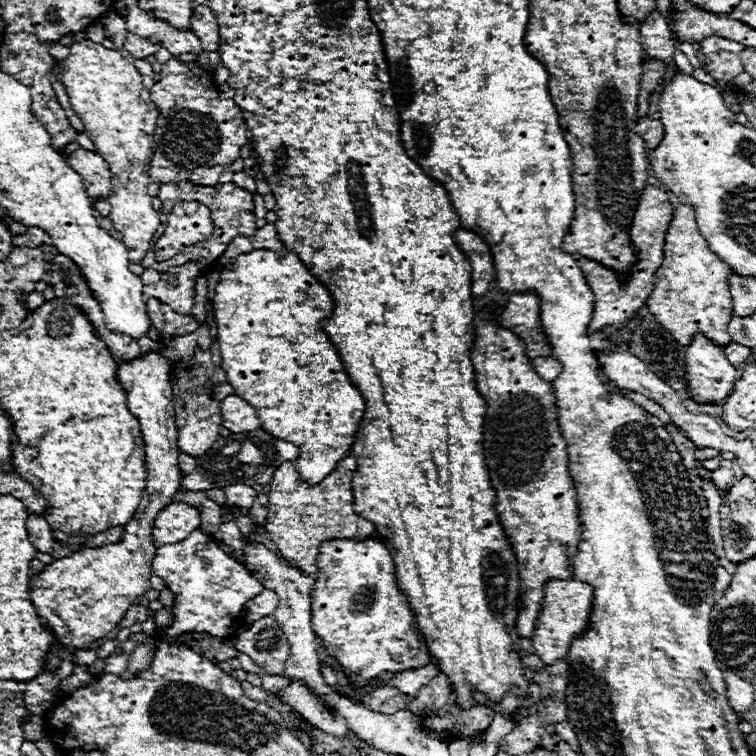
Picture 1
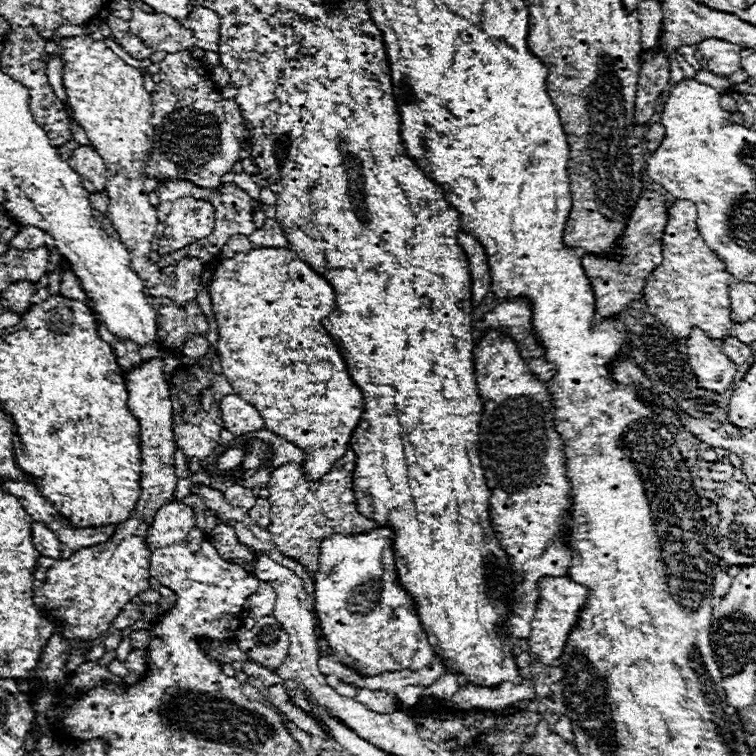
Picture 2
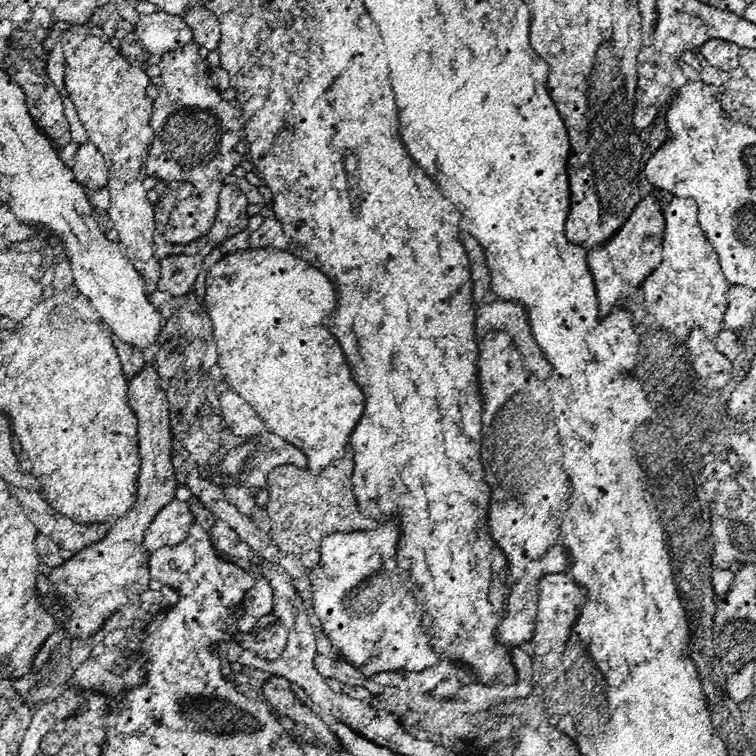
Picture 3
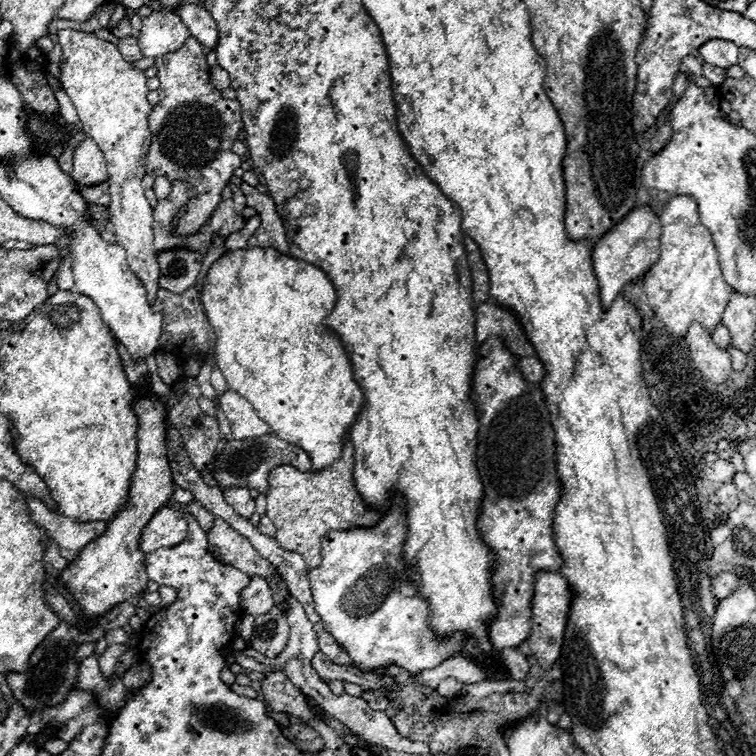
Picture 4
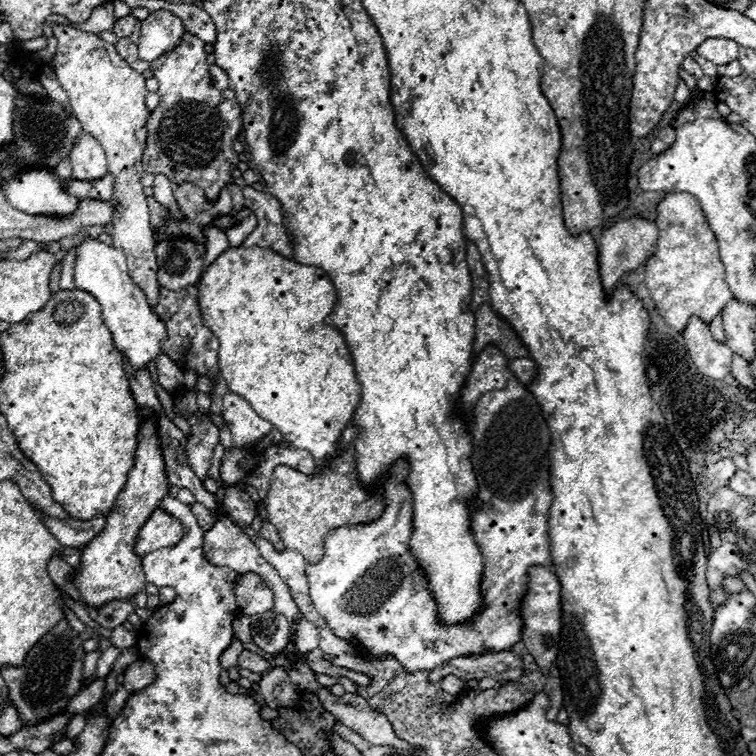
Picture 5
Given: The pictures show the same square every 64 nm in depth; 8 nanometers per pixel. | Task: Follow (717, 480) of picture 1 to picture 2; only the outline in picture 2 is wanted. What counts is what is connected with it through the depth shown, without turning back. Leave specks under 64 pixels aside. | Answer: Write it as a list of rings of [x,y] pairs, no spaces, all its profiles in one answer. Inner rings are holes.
[[[716,462],[716,464],[710,468],[710,478],[712,478],[712,480],[732,480],[732,474],[734,474],[734,466],[732,466],[732,464]]]

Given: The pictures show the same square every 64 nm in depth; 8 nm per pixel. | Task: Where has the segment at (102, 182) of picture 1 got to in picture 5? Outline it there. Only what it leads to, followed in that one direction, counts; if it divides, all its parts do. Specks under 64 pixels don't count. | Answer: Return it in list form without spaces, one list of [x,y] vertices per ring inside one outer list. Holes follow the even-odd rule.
[[[86,132],[78,138],[78,144],[70,152],[70,162],[74,180],[98,180],[108,174],[104,148]]]

